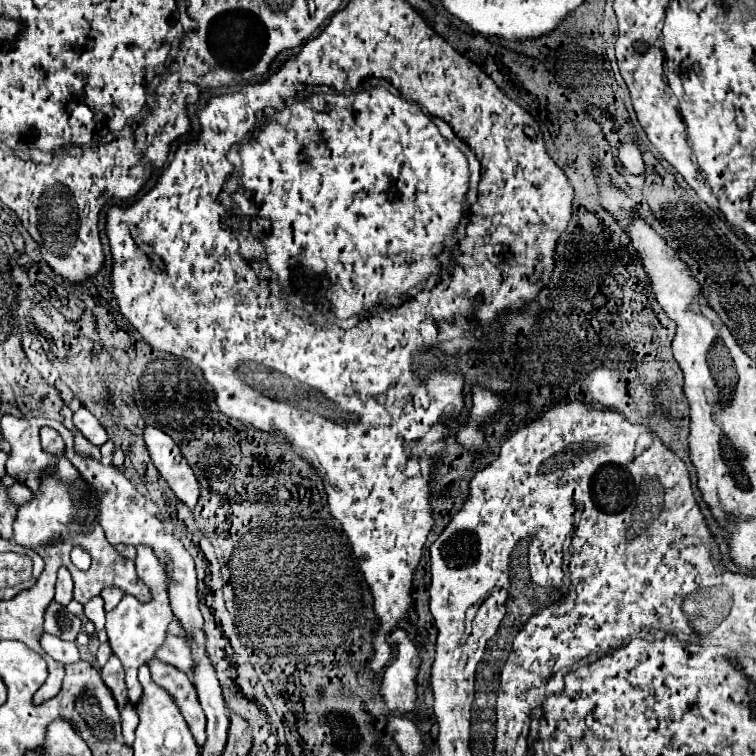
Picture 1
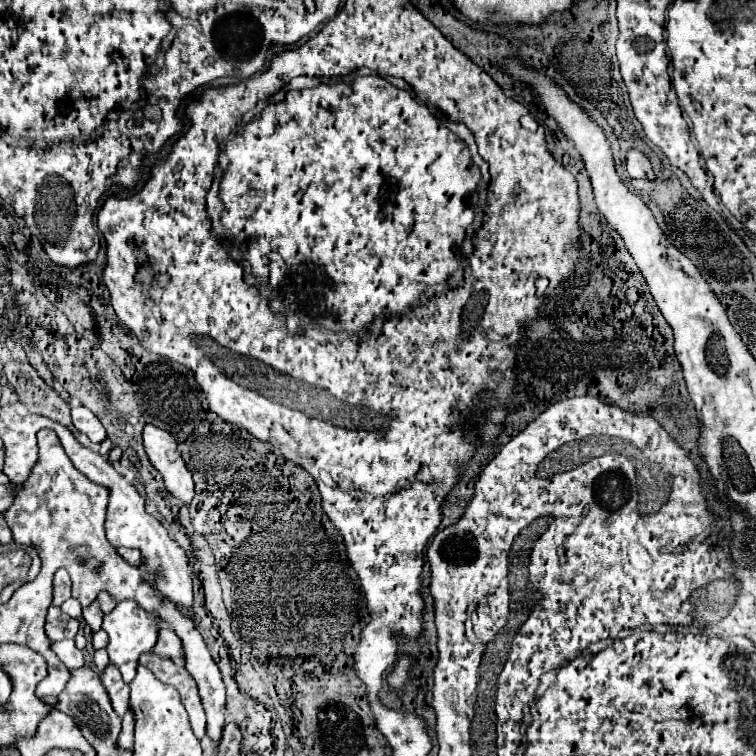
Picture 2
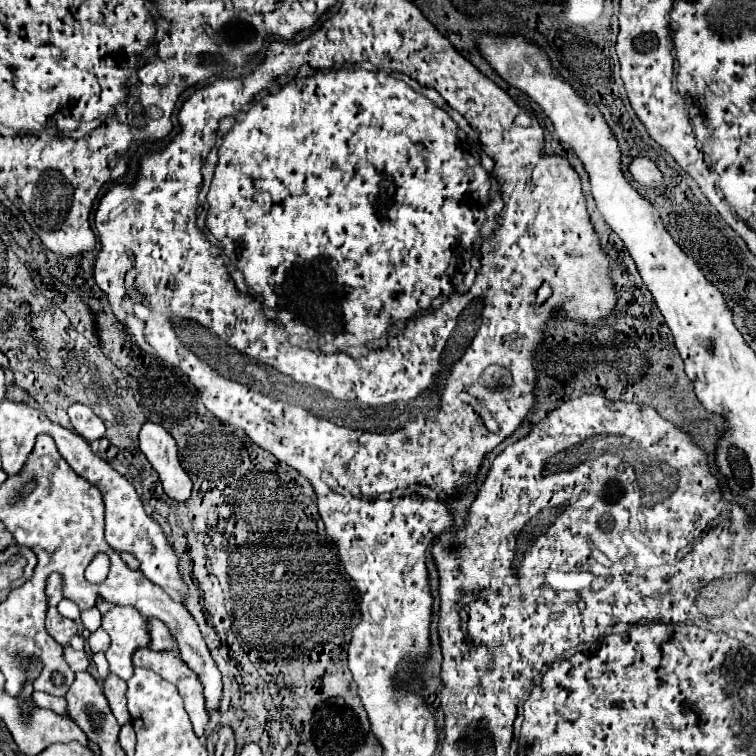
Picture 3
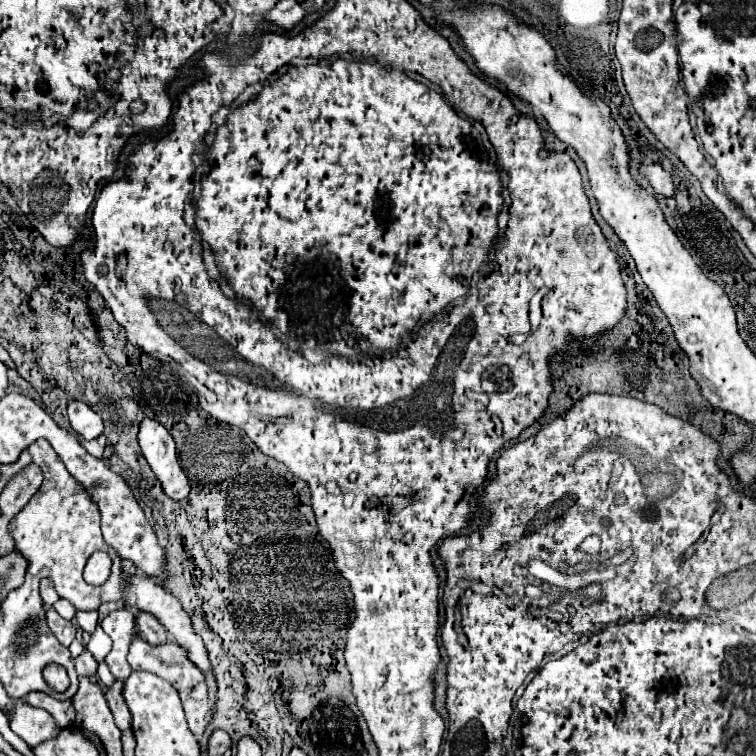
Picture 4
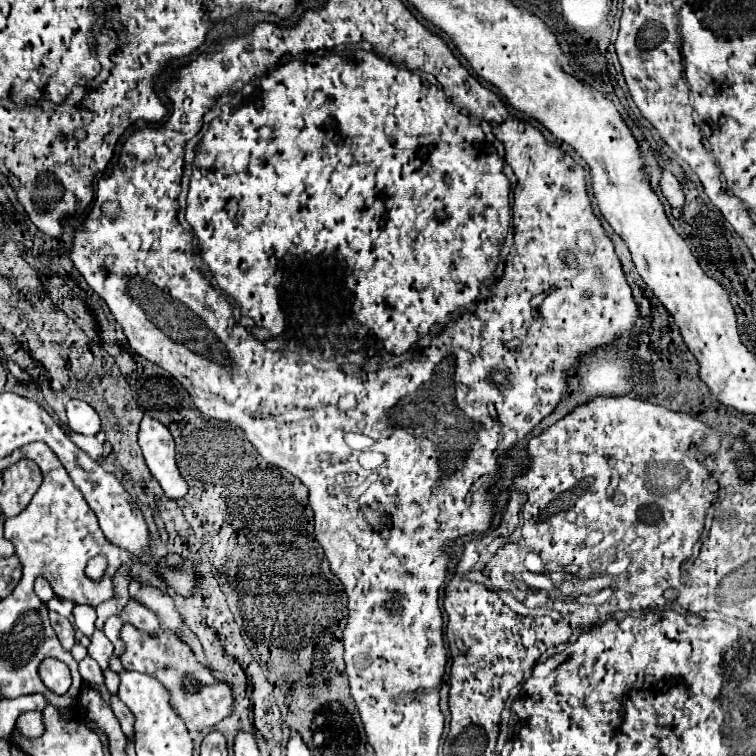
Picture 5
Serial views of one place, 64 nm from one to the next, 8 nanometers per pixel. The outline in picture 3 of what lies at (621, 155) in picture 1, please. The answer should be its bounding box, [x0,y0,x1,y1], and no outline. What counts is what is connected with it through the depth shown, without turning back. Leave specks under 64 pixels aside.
[628,156,664,188]

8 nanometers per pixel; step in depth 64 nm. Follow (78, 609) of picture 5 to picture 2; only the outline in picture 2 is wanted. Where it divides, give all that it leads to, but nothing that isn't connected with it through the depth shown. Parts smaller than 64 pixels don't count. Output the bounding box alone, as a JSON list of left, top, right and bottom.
[82,600,104,632]

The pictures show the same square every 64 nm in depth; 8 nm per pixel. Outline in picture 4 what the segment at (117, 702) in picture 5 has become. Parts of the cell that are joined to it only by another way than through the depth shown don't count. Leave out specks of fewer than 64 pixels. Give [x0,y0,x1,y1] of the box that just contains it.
[106,680,132,730]

